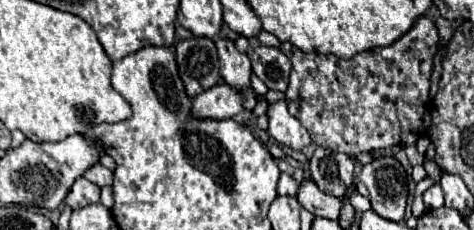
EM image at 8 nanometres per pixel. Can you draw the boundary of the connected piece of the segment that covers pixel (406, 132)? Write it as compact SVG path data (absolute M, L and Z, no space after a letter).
M420 16L414 26L394 44L360 52L350 60L336 58L334 54L304 54L302 50L284 42L280 50L292 60L292 74L286 90L286 104L290 114L300 120L316 146L348 154L350 158L356 158L360 152L416 144L418 138L422 138L426 132L424 114L430 104L430 78L438 48L438 30L428 16Z

